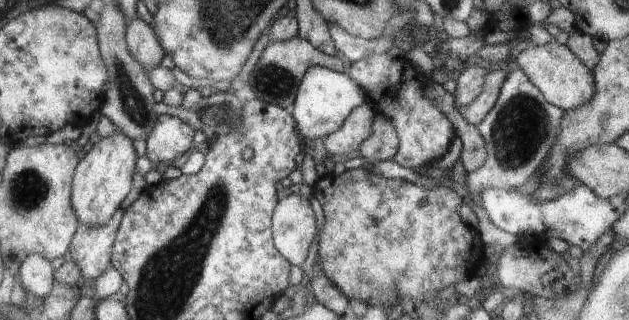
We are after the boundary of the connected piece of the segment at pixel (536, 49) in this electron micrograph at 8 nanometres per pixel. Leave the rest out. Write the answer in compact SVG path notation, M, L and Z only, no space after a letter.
M548 42L543 45L529 44L528 48L520 52L515 60L528 80L544 95L544 98L564 112L586 106L596 94L591 70L584 66L584 63L574 56L566 45L558 44L558 42Z

